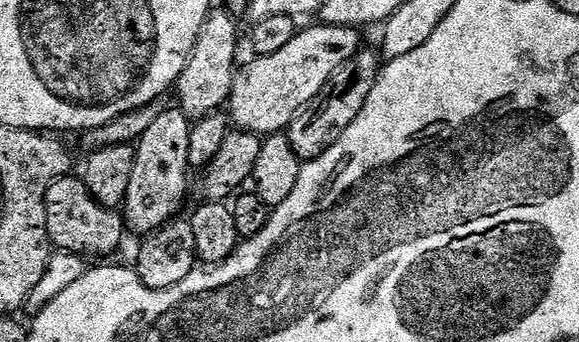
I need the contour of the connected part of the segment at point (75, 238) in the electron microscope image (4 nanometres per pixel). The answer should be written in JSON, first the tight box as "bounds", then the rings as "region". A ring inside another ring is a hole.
{"bounds":[45,174,125,257],"region":[[[74,174],[63,175],[49,185],[45,197],[47,232],[52,248],[84,257],[111,255],[123,243],[125,220],[116,208],[101,205],[91,196],[82,178]]]}

